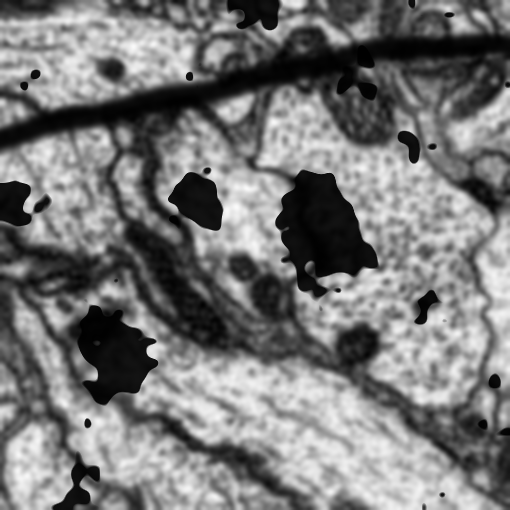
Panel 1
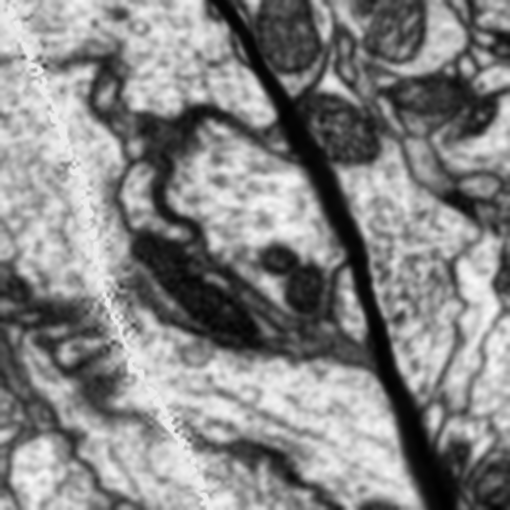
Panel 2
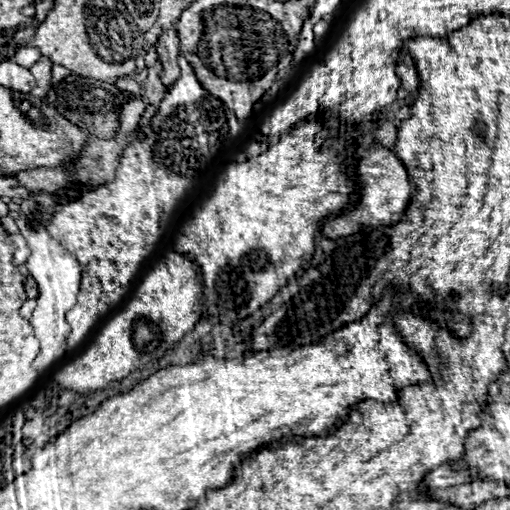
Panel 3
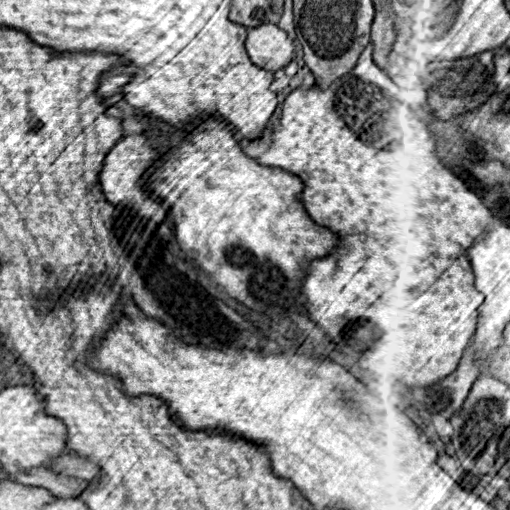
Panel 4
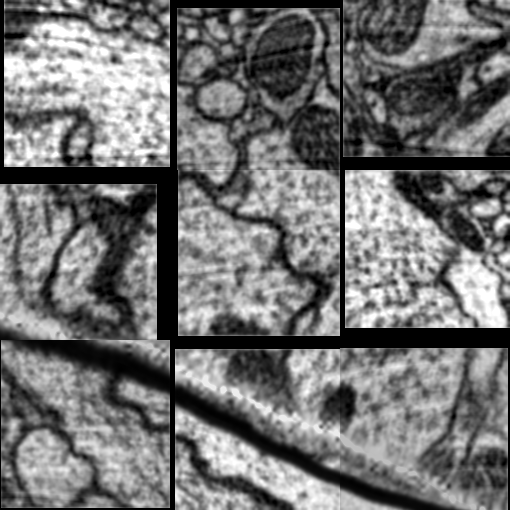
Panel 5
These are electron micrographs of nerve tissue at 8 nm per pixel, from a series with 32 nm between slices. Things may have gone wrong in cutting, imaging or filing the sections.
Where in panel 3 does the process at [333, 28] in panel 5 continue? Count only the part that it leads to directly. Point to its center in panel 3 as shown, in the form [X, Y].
[168, 41]

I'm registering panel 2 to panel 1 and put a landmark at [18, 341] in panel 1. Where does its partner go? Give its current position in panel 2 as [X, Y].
[27, 380]

